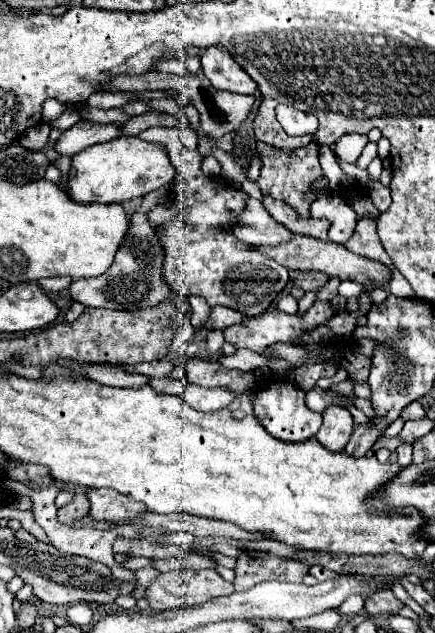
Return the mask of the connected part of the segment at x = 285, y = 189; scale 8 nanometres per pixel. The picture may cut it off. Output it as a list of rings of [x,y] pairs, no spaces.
[[[257,142],[257,152],[263,158],[263,170],[261,170],[261,176],[259,176],[261,192],[265,196],[275,198],[275,200],[287,202],[289,206],[293,206],[299,212],[299,216],[309,218],[311,216],[309,214],[311,202],[307,202],[305,196],[307,196],[309,184],[323,174],[319,160],[317,160],[317,148],[319,148],[319,144],[309,144],[305,148],[295,148],[295,150],[277,150],[277,148],[273,148],[265,142]]]

